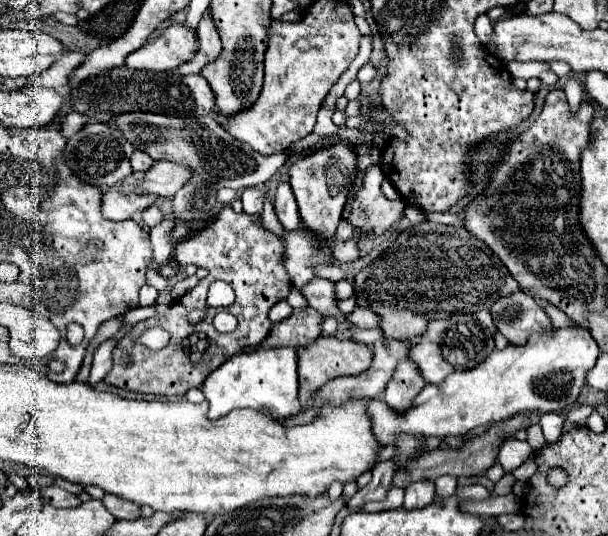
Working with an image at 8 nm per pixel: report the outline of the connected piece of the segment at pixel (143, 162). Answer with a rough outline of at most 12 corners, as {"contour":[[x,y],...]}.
{"contour":[[141,150],[131,154],[133,172],[151,168],[153,158]]}

